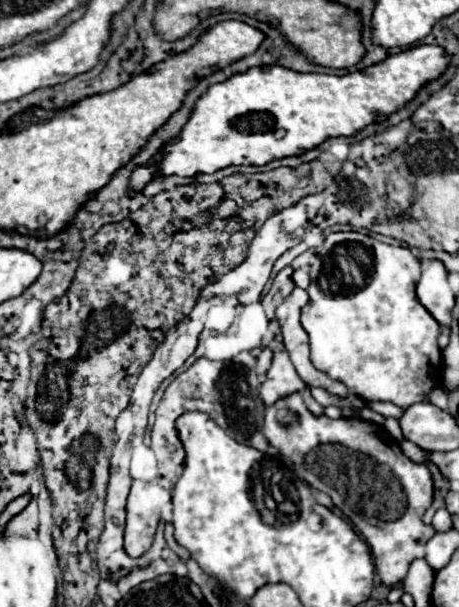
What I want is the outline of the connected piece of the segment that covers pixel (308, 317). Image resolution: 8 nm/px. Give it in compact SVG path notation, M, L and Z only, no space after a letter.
M359 232L329 234L325 246L335 248L317 254L317 264L311 264L309 302L301 310L301 324L311 342L313 366L333 380L343 382L349 394L363 400L387 400L401 408L415 402L429 402L429 392L441 386L439 374L443 362L441 348L437 346L441 326L415 302L415 286L421 278L419 259L408 247L389 246Z

